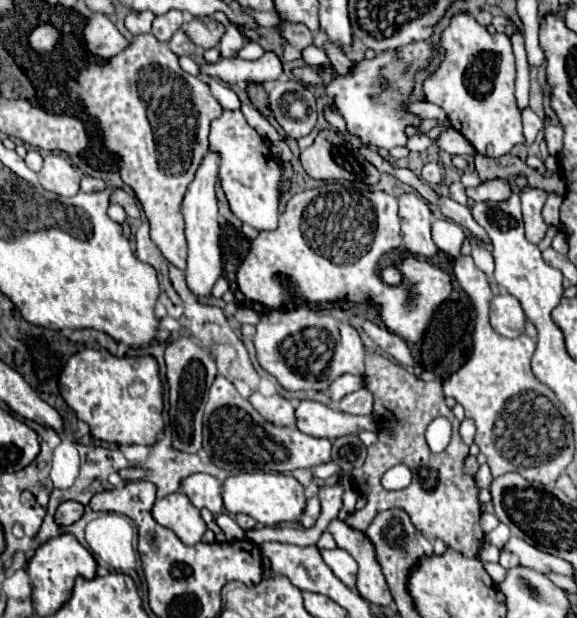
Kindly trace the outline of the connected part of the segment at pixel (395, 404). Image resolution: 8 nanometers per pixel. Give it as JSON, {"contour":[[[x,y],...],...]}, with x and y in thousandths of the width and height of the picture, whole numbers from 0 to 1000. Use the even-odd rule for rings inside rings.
{"contour":[[[659,571],[634,574],[634,604],[631,604],[631,626],[648,639],[648,678],[662,691],[662,659],[679,668],[679,675],[690,681],[686,697],[672,707],[655,707],[648,720],[638,723],[634,749],[624,759],[610,759],[614,788],[624,798],[634,798],[638,814],[631,824],[614,827],[600,850],[610,856],[634,859],[641,843],[652,830],[693,820],[704,824],[711,833],[718,853],[742,869],[745,875],[763,869],[776,885],[787,885],[790,892],[825,901],[835,879],[839,879],[839,859],[828,846],[832,840],[832,811],[828,811],[828,788],[821,782],[821,772],[804,765],[804,746],[811,739],[811,720],[801,714],[794,691],[797,681],[787,675],[787,668],[769,652],[769,633],[766,617],[731,617],[718,604],[707,604],[697,591],[686,591],[672,584]],[[769,672],[783,681],[783,714],[766,733],[749,733],[735,714],[738,688],[749,681],[749,675]],[[700,749],[714,762],[714,782],[697,794],[669,794],[659,782],[662,769],[690,752]]]}

